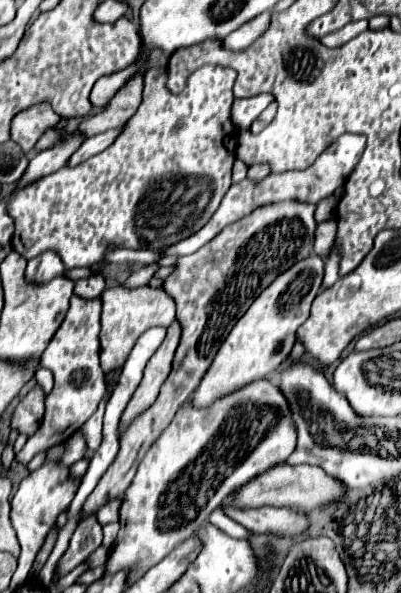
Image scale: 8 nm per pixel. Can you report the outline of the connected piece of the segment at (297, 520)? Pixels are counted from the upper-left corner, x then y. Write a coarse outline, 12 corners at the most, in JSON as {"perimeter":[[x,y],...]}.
{"perimeter":[[267,505],[223,513],[251,533],[299,535],[307,517]]}

